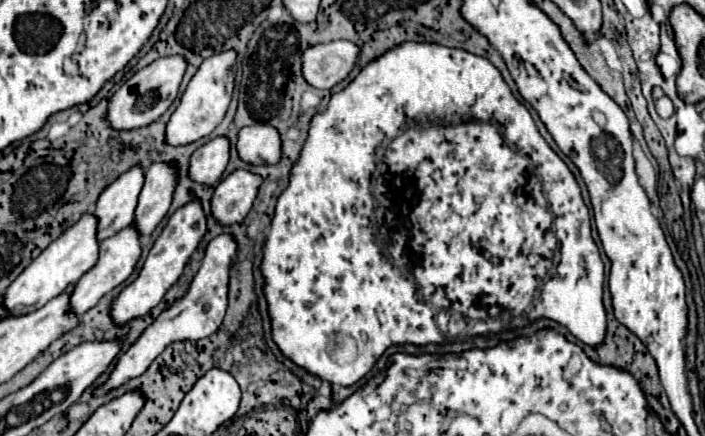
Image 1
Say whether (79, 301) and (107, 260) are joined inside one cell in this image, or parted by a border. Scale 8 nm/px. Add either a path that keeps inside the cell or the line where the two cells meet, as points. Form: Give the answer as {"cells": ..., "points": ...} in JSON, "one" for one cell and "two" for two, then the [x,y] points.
{"cells":"one","points":[[93,280]]}

